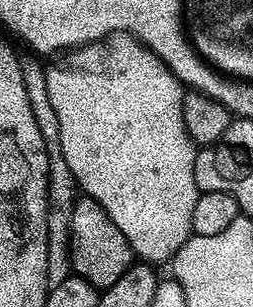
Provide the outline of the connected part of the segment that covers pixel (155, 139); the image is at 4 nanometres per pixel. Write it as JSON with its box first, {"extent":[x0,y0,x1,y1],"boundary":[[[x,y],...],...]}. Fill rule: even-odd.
{"extent":[19,32,199,291],"boundary":[[[112,32],[101,40],[93,40],[90,44],[80,44],[60,55],[55,65],[48,70],[47,74],[40,62],[42,60],[33,54],[22,55],[19,59],[21,66],[22,82],[25,83],[25,92],[28,95],[29,106],[32,107],[33,118],[36,119],[37,130],[41,132],[41,138],[45,141],[46,158],[49,160],[49,174],[47,175],[47,196],[46,196],[46,284],[48,291],[56,289],[72,273],[71,267],[71,222],[73,206],[78,199],[79,194],[93,198],[109,218],[113,218],[117,230],[125,234],[129,242],[132,253],[140,261],[150,262],[152,265],[159,266],[159,263],[170,261],[187,239],[193,235],[191,223],[193,222],[193,202],[197,202],[199,197],[199,187],[195,181],[195,153],[197,145],[195,141],[189,138],[185,130],[185,118],[183,117],[183,93],[184,85],[179,83],[177,77],[165,67],[161,58],[153,54],[141,43],[137,37],[125,32]],[[79,183],[79,190],[75,188]]]}

